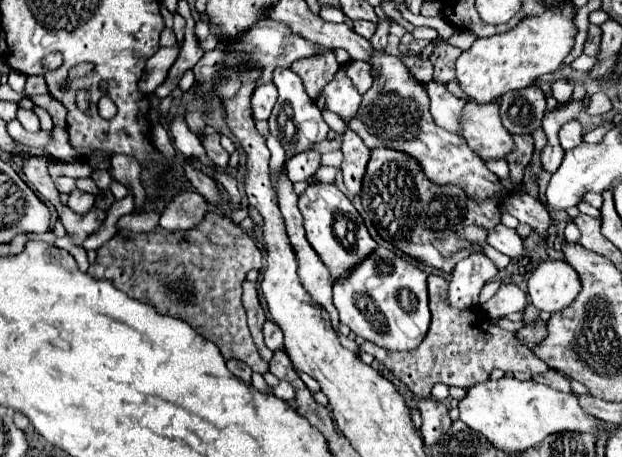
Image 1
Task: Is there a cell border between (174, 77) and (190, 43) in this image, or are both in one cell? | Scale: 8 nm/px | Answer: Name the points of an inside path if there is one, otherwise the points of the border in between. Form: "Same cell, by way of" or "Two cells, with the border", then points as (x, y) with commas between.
Same cell, by way of (181, 69), (189, 64)

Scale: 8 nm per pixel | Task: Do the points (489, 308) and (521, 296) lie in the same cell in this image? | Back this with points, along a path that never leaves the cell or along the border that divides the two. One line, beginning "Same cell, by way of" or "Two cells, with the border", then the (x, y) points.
Same cell, by way of (505, 307)

